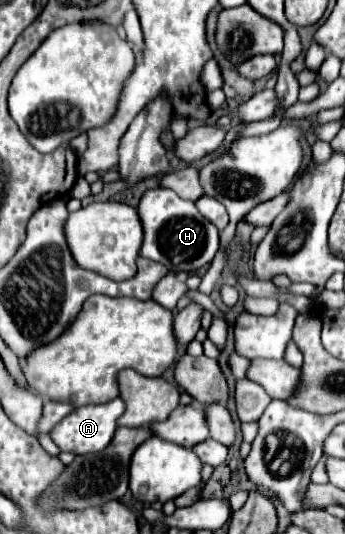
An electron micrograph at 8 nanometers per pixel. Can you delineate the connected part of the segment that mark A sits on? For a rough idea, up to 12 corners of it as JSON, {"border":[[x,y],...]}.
{"border":[[121,398],[75,408],[49,436],[61,452],[101,452]]}

